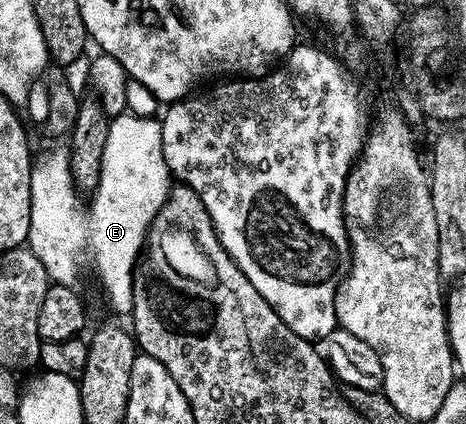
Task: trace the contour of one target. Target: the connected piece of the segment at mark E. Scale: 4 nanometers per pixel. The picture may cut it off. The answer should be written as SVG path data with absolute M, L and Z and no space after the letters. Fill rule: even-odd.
M126 111L109 122L101 178L91 194L93 202L86 217L69 170L68 152L64 148L53 149L34 164L28 248L49 272L50 282L76 286L86 245L93 256L97 277L109 296L110 307L117 313L128 314L133 307L135 266L148 238L149 225L165 206L170 188L171 174L163 159L160 120L156 116L136 117Z

